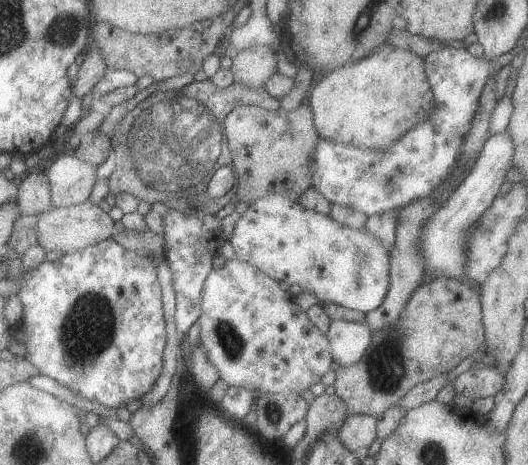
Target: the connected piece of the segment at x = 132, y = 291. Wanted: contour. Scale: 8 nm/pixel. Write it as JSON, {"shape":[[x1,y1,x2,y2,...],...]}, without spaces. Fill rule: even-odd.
{"shape":[[111,238,100,244,92,245,86,250,63,255,61,261,45,262,37,270,25,273,25,277,19,297,25,302,25,315,20,327,25,330,29,338,27,359,31,360,44,375,54,378,62,385,74,392,81,393,92,401,100,401,103,405,112,408,118,408,121,405,127,405,130,408,138,406,141,397,145,397,157,385,157,381,165,369,165,351,167,351,167,341,169,341,169,322,166,315,164,287,156,258,149,254,130,250,115,238]]}

